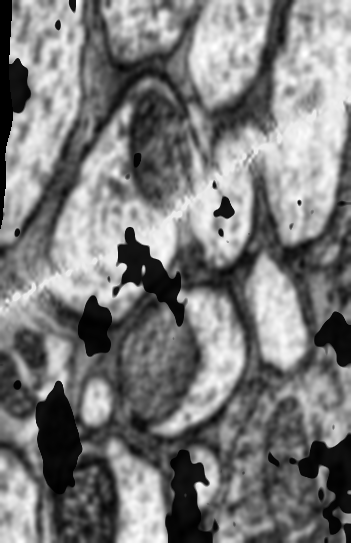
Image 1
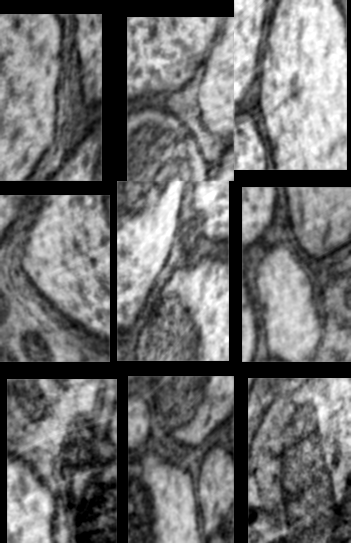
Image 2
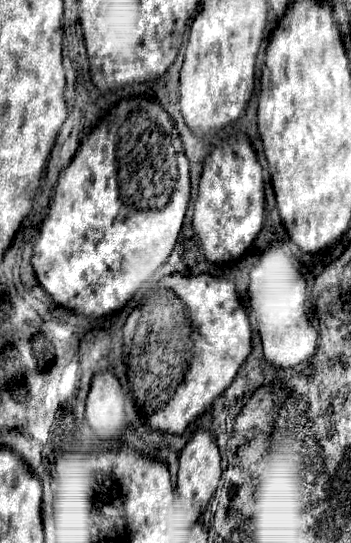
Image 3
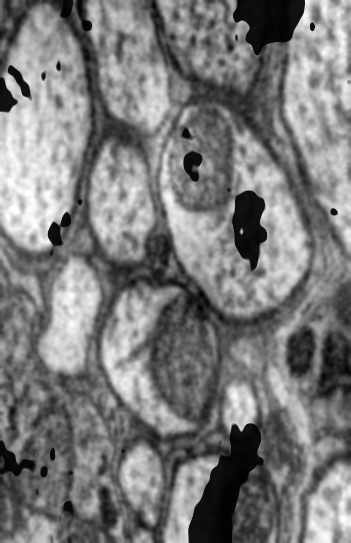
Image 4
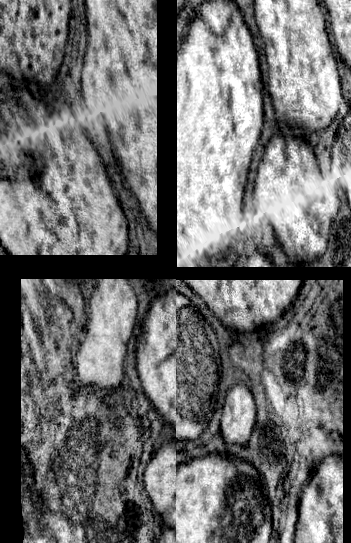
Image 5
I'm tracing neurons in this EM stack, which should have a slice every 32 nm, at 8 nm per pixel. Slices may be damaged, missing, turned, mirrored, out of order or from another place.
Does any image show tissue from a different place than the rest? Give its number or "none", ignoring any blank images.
none

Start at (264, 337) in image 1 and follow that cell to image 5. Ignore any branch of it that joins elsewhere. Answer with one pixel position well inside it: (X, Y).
(100, 357)

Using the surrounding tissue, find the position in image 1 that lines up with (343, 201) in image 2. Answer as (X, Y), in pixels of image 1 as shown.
(322, 194)

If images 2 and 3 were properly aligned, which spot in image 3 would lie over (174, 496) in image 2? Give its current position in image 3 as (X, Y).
(151, 490)

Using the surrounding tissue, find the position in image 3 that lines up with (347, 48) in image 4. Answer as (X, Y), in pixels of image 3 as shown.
(1, 42)

